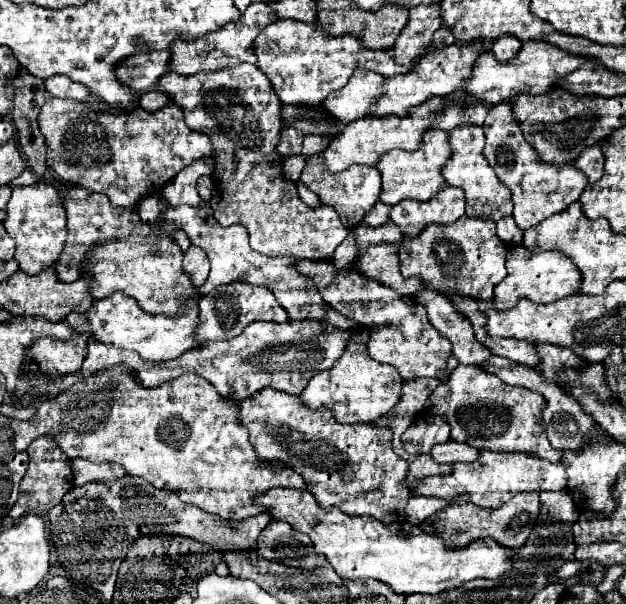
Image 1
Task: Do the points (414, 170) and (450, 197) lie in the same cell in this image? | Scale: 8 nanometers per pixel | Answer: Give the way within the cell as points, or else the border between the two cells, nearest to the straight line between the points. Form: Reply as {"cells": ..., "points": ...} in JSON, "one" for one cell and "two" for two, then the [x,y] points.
{"cells":"two","points":[[391,207],[408,199],[430,200],[448,185]]}

